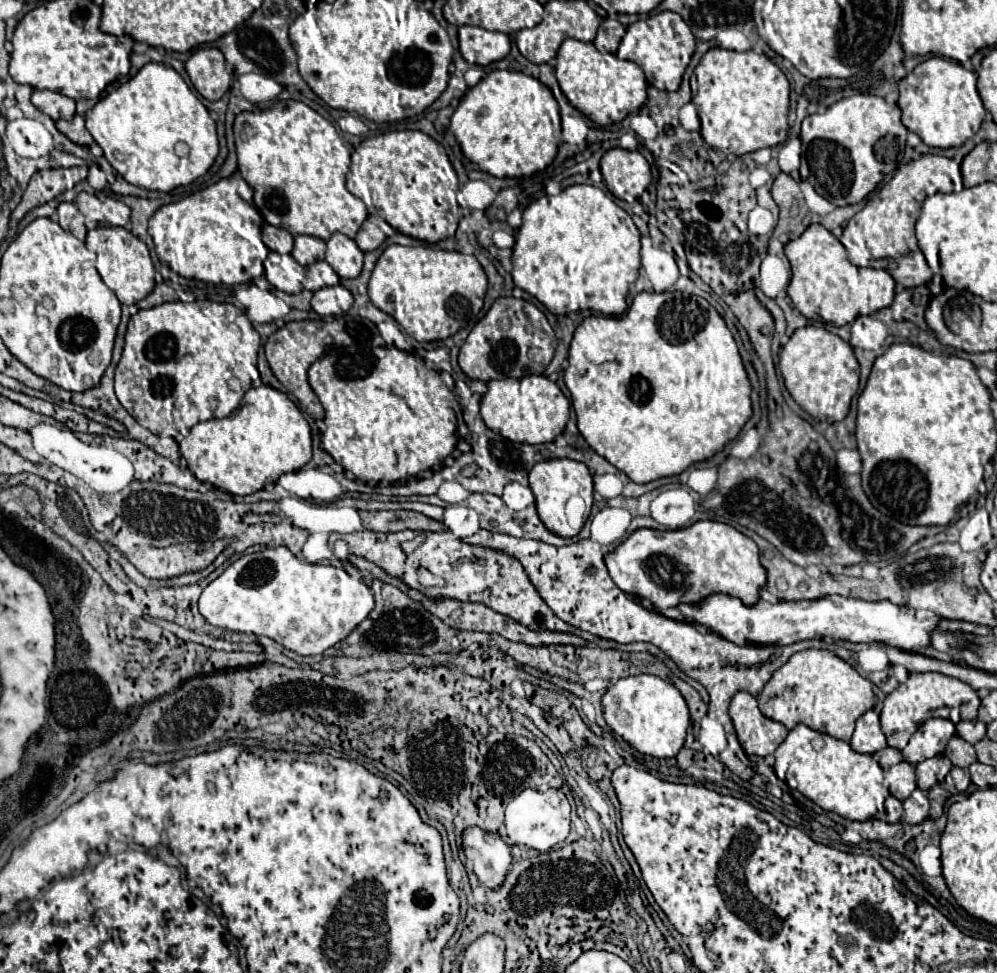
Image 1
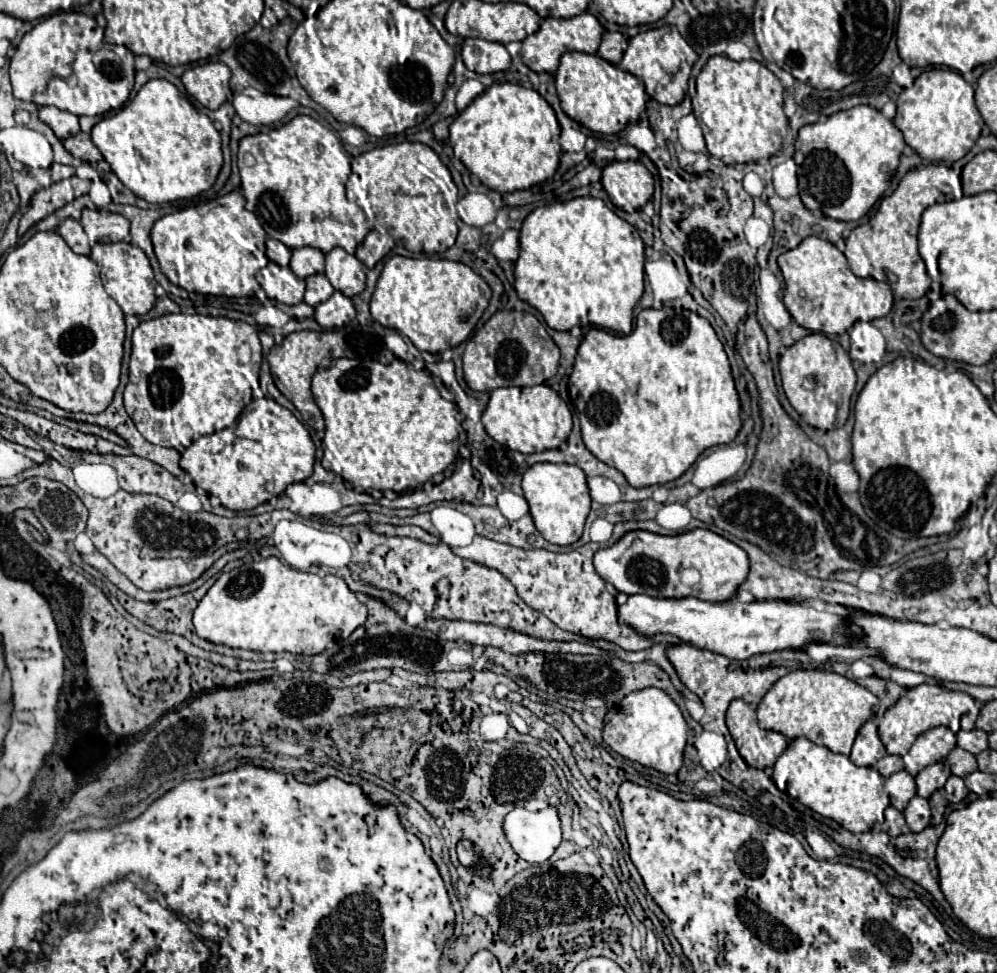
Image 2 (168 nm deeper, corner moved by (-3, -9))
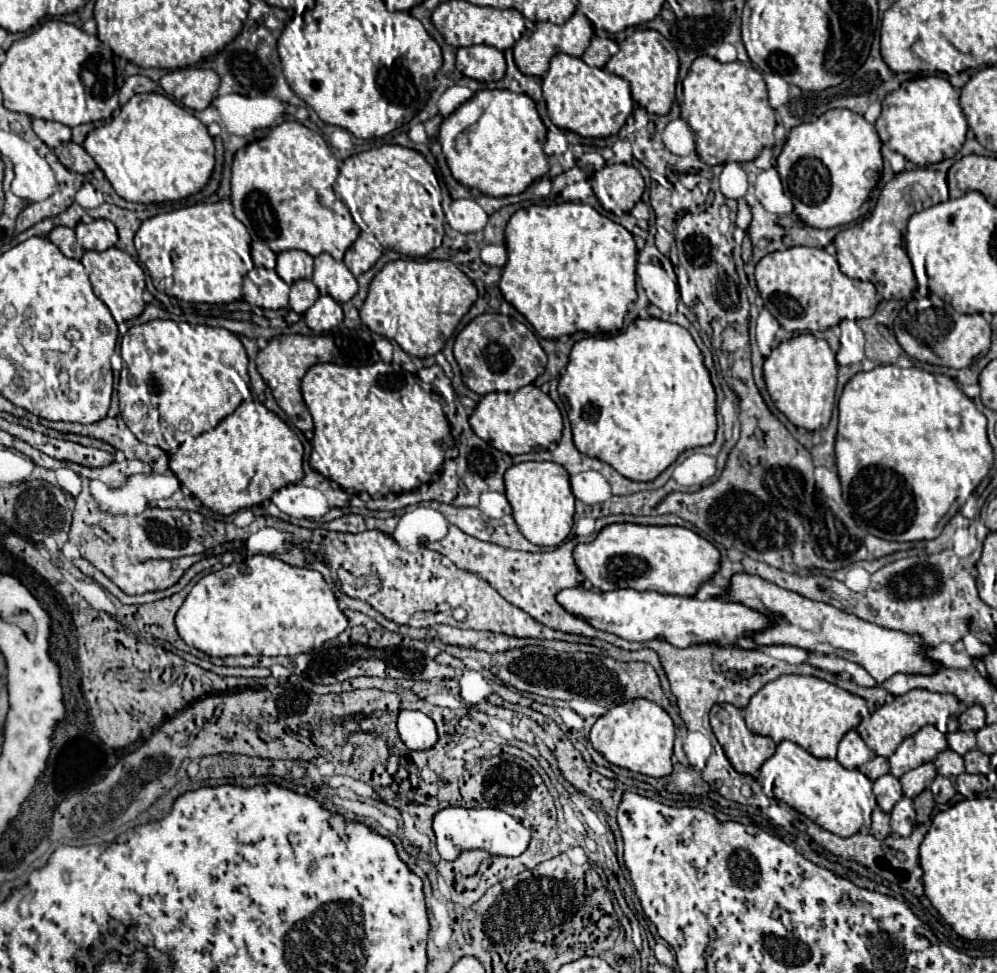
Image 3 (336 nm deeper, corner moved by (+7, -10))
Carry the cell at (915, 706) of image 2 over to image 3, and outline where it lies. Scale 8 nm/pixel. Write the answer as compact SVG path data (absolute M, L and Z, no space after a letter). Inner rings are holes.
M910 690L902 696L896 696L890 704L880 706L868 720L860 722L856 732L862 736L862 740L868 744L868 748L878 756L892 756L898 744L916 734L926 724L934 725L944 734L949 732L948 721L960 714L960 702L952 694L936 694L930 690Z

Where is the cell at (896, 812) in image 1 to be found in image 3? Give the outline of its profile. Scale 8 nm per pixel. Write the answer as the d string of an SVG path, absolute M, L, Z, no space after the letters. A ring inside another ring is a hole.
M876 808L872 812L872 824L870 824L870 834L878 840L884 840L890 834L890 816Z

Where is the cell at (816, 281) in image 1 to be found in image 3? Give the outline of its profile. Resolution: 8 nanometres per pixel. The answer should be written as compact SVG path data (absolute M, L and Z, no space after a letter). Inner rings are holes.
M796 246L766 254L756 264L756 286L766 310L790 332L824 332L840 320L860 320L874 314L880 298L872 282L848 278L824 248Z

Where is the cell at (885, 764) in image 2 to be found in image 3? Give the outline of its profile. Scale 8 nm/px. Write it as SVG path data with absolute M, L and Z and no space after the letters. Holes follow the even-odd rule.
M876 756L876 758L872 758L870 762L866 762L860 770L874 782L876 778L884 776L884 774L890 770L890 764L888 764L888 760L886 760L884 756Z

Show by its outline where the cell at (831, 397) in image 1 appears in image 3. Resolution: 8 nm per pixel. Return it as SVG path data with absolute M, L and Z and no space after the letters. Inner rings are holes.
M800 334L780 342L780 346L764 360L764 380L774 406L794 426L810 432L822 430L830 422L836 394L836 372L838 364L828 342L812 334Z

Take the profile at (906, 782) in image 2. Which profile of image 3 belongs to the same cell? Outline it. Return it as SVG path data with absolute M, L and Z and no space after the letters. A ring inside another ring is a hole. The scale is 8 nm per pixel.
M884 774L882 778L874 782L874 796L876 796L878 806L888 814L894 808L894 804L902 798L900 780L894 778L892 774Z

